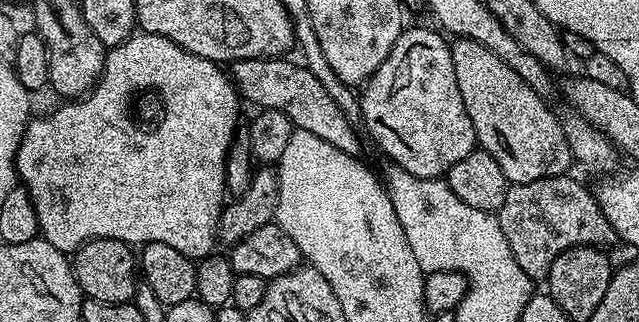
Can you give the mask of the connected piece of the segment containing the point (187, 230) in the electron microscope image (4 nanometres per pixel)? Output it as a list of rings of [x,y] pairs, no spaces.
[[[140,32],[130,37],[124,44],[107,49],[102,74],[96,79],[96,84],[87,96],[61,103],[64,105],[54,109],[49,116],[38,117],[37,115],[29,119],[22,142],[18,146],[16,174],[22,187],[32,195],[34,210],[38,214],[40,236],[48,240],[50,246],[61,250],[81,248],[85,242],[95,238],[97,240],[121,240],[129,246],[162,242],[166,246],[174,246],[178,254],[186,254],[194,262],[203,260],[205,256],[213,255],[215,248],[212,247],[218,244],[220,214],[226,207],[224,167],[227,162],[228,147],[235,138],[237,127],[241,123],[240,104],[242,105],[241,97],[237,93],[231,75],[225,69],[223,72],[220,68],[223,67],[217,61],[190,54],[190,50],[170,42],[170,38]]]

